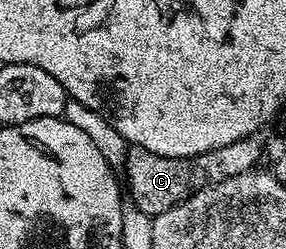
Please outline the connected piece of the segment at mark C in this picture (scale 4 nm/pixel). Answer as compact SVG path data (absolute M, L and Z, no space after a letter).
M254 135L231 143L227 147L212 149L194 157L164 157L146 149L134 148L125 158L123 181L127 186L127 197L141 213L157 217L163 211L185 201L192 193L198 193L204 185L223 183L235 175L243 175L258 164L257 159L265 149L264 136Z

